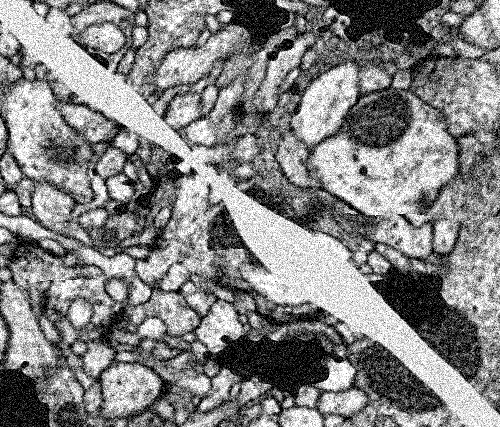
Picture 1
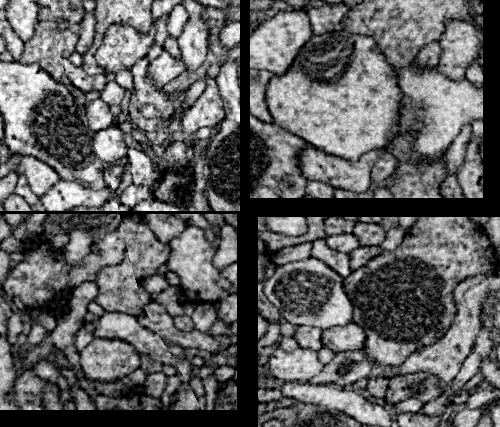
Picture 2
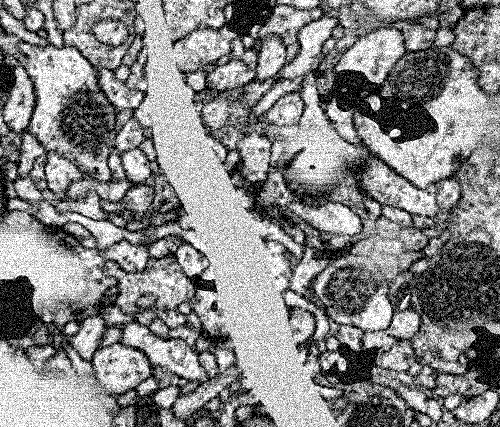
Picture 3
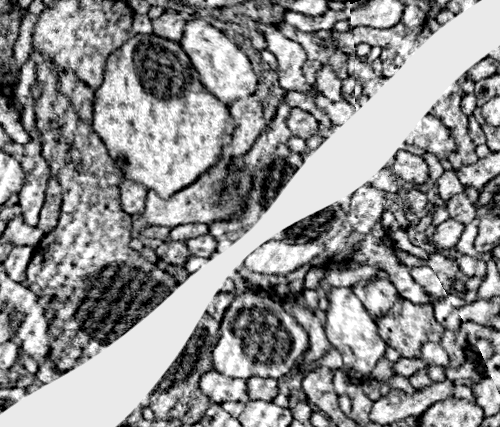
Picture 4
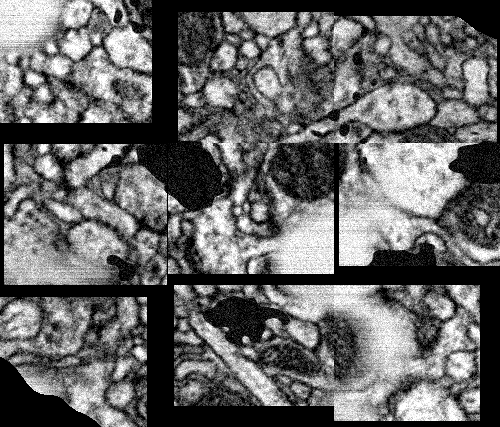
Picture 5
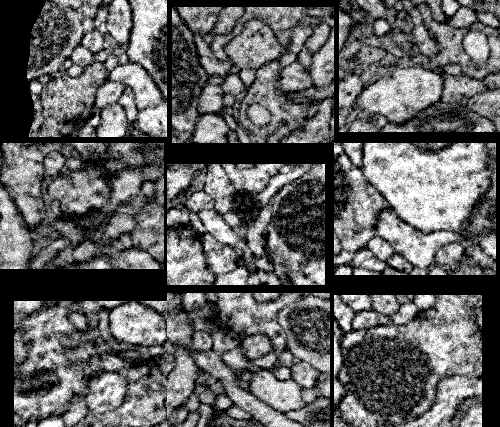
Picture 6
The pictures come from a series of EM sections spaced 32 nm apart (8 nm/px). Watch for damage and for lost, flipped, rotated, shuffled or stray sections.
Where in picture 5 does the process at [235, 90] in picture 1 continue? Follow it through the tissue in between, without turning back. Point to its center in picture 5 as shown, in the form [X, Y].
[334, 40]

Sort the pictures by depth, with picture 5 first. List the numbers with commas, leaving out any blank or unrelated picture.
5, 6, 2, 3, 4, 1

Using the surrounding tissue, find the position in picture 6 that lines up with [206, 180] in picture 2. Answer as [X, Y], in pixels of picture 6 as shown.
[272, 215]

